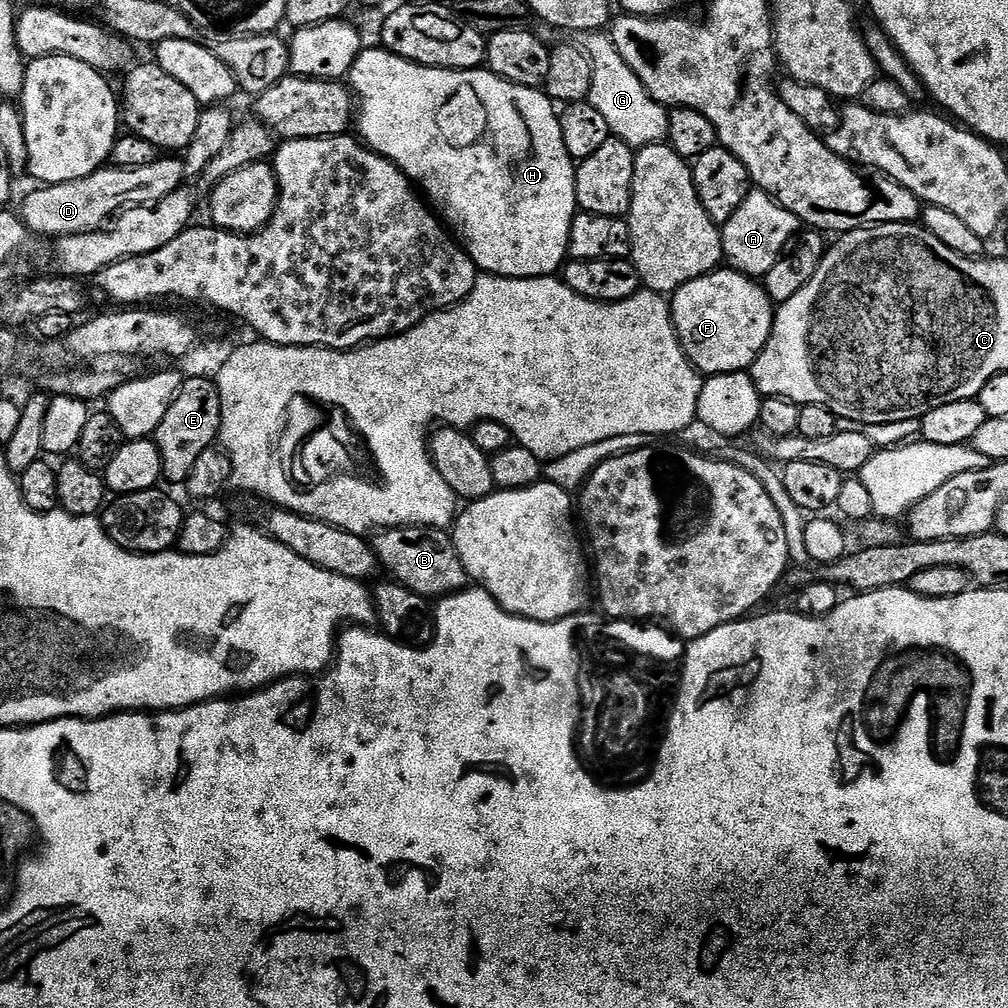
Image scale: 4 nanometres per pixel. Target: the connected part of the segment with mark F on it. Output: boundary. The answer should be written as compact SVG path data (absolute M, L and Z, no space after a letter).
M727 266L686 282L671 293L670 303L682 350L705 377L751 369L770 338L776 317L763 283Z

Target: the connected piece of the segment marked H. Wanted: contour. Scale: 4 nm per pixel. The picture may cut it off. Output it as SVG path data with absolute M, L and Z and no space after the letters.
M383 46L375 47L365 47L361 51L360 57L354 62L351 72L346 77L347 83L358 101L359 139L373 152L377 152L379 156L385 156L390 163L399 166L401 172L412 181L413 185L425 197L429 196L427 199L430 201L431 207L437 213L442 214L443 223L451 229L455 239L459 241L481 273L493 276L513 276L515 280L559 273L562 265L569 259L570 226L578 209L576 207L576 164L566 150L566 142L562 142L562 126L557 105L549 100L541 89L518 86L487 70L427 68L401 56L395 56L393 52Z

